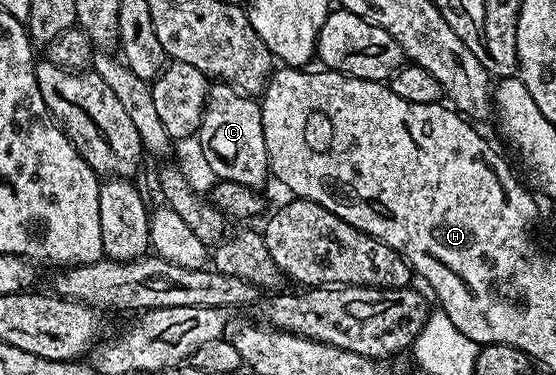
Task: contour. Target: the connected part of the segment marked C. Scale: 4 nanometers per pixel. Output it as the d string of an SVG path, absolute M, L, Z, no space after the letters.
M214 83L208 89L209 101L198 124L196 142L202 148L206 165L218 181L231 181L261 190L271 176L268 147L264 147L262 107L253 96L240 93L225 83Z

